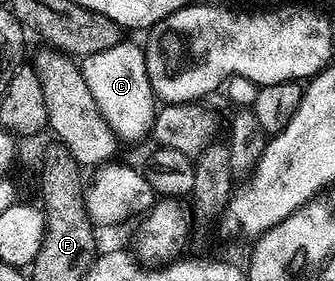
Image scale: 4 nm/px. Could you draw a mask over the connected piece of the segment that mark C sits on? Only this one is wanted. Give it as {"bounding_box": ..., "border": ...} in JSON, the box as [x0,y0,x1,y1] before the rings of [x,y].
{"bounding_box":[81,42,157,141],"border":[[[124,42],[113,46],[109,50],[105,50],[101,54],[93,54],[86,57],[82,61],[81,67],[83,77],[89,86],[89,90],[93,90],[93,98],[97,102],[97,106],[101,110],[101,114],[105,118],[105,122],[114,130],[116,137],[120,141],[123,140],[143,140],[152,135],[155,127],[155,113],[157,111],[157,97],[153,86],[149,82],[149,70],[147,63],[143,57],[144,49],[139,48],[130,42]]]}

